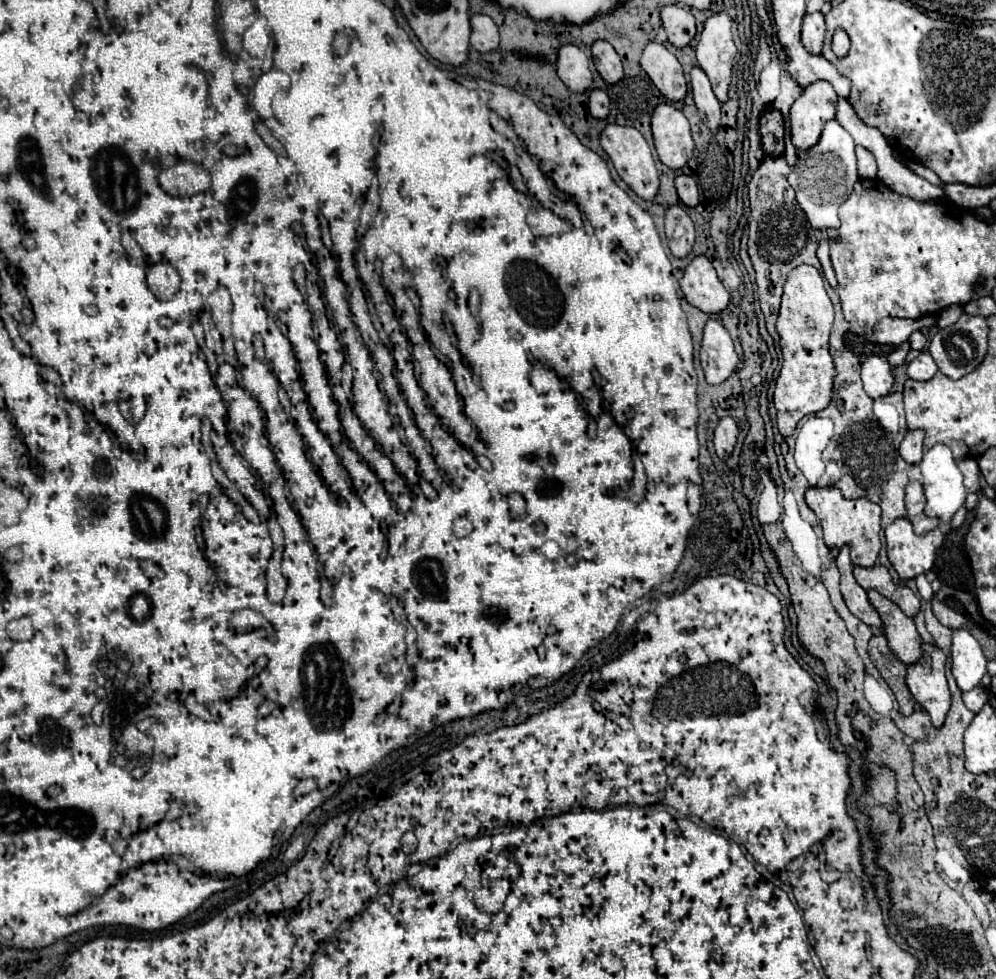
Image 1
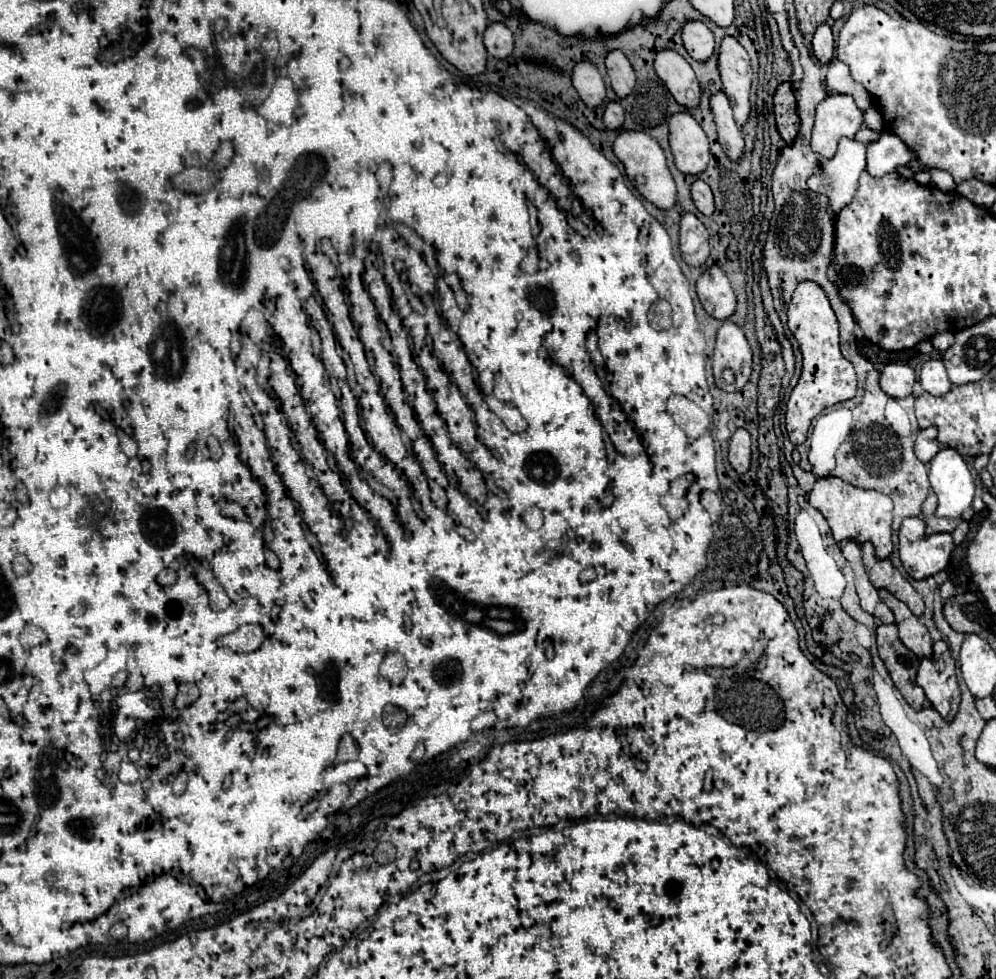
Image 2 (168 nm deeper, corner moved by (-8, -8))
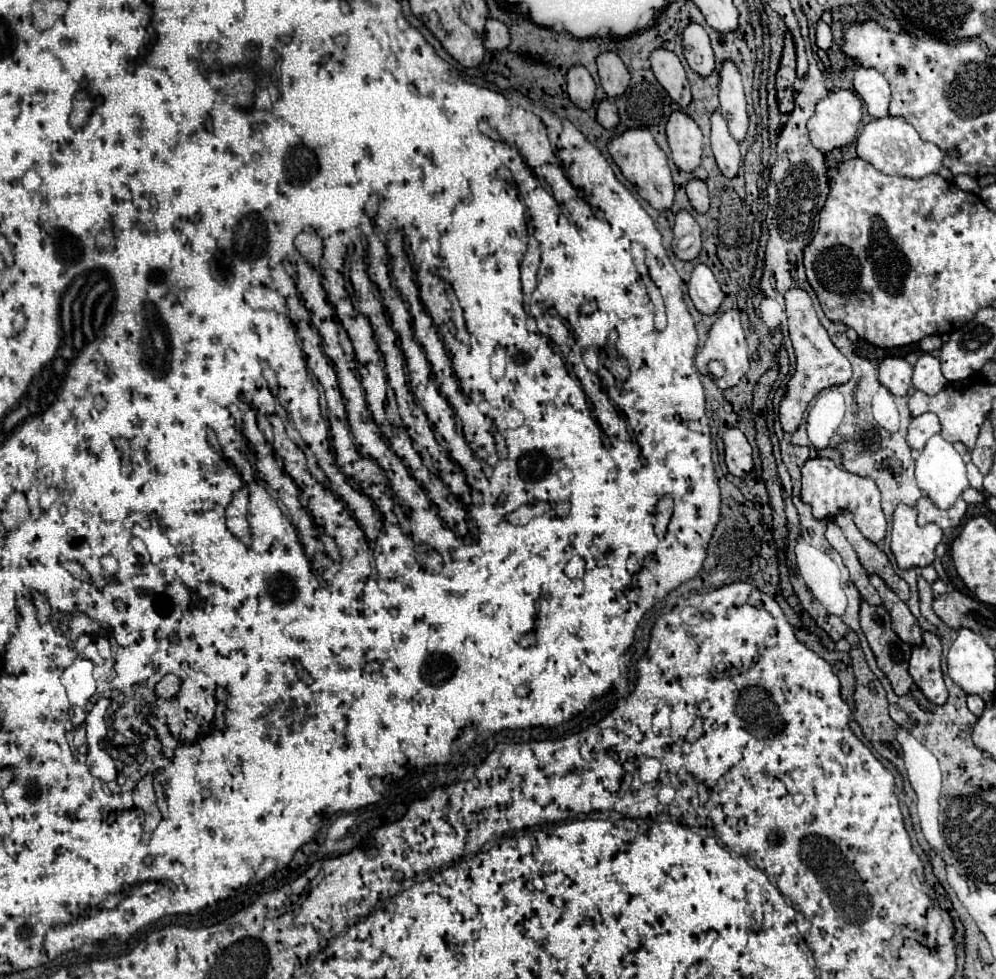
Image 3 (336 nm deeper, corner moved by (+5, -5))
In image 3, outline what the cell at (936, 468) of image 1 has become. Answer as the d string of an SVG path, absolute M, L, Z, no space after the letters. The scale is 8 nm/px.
M935 435L927 441L925 449L921 451L919 459L917 459L917 467L915 467L915 477L917 477L917 485L919 489L931 499L931 503L939 509L949 509L959 497L961 493L969 487L967 475L965 475L965 463L961 459L961 455L953 449L953 445L949 441L945 441L941 435Z

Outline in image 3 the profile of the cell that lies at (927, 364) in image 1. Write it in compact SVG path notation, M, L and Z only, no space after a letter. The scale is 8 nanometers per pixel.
M921 355L917 359L917 365L913 367L913 387L927 393L927 395L935 395L939 393L945 385L947 379L941 373L939 367L939 359L933 355Z

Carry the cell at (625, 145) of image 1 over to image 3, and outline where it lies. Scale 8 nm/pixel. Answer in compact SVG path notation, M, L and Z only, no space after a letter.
M629 129L629 131L617 135L607 143L607 149L609 149L613 161L617 163L617 167L621 169L621 173L625 175L625 179L629 179L637 187L637 193L653 209L665 211L665 209L671 207L673 197L675 197L675 187L673 187L671 171L669 171L669 165L667 165L667 157L657 147L653 135L647 129Z

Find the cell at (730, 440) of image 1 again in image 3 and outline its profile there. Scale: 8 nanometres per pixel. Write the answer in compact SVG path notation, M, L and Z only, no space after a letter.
M731 427L723 433L723 443L725 443L725 465L729 473L735 477L745 477L753 469L749 441L737 427Z

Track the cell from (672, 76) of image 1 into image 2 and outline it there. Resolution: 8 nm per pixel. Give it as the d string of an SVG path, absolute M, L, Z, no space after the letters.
M662 50L654 60L656 74L666 84L680 106L696 108L700 102L700 88L692 66L674 50Z

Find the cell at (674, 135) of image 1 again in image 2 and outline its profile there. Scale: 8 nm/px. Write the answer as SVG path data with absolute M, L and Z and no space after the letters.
M688 112L670 118L670 148L680 172L696 176L706 170L710 158L708 138Z

